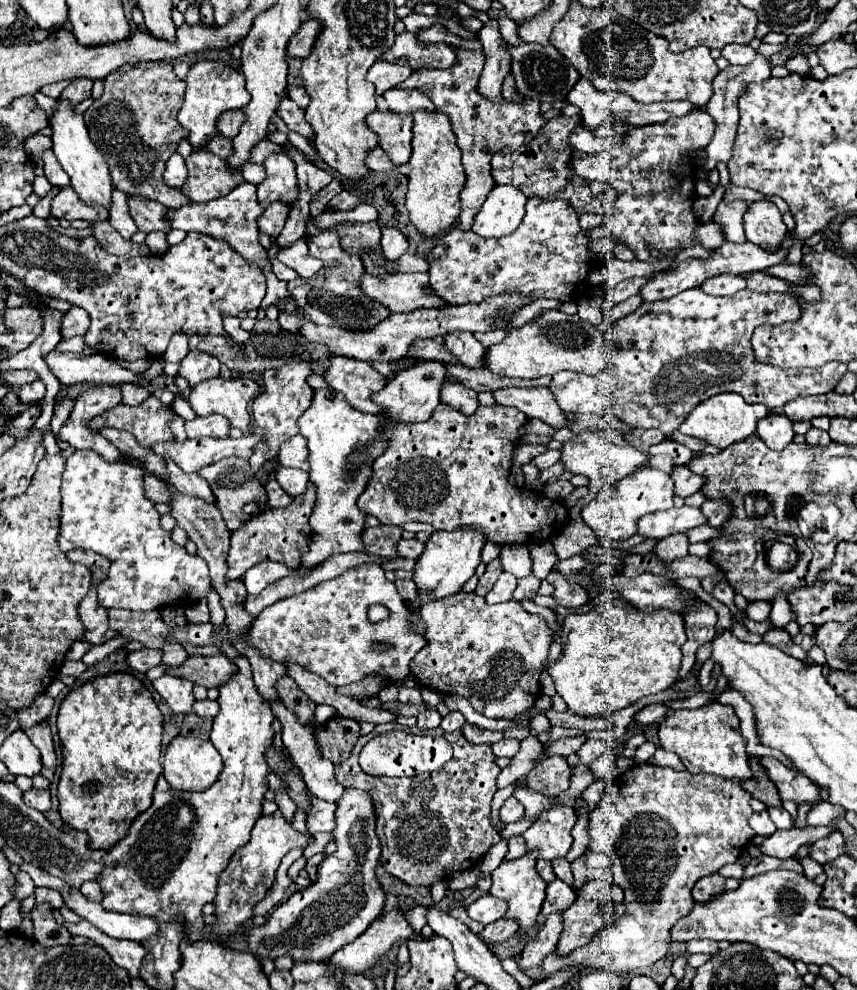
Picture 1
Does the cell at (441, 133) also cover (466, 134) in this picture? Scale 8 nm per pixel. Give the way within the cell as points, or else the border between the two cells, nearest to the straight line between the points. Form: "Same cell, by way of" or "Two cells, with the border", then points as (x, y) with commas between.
Two cells, with the border (436, 111), (448, 116), (448, 121), (451, 121), (451, 126), (456, 136), (457, 146), (459, 146), (462, 152), (466, 182), (460, 193), (460, 214)

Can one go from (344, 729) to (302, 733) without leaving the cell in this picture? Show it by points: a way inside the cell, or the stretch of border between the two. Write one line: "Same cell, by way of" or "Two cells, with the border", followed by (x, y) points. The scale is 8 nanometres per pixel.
Two cells, with the border (334, 765), (331, 760), (321, 756), (315, 730), (318, 728), (318, 725), (323, 725), (329, 718), (337, 716)

